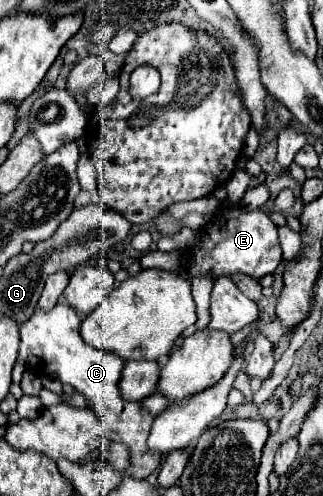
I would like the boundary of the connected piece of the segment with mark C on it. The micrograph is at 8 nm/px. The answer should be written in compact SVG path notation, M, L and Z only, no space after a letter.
M58 302L50 312L36 310L30 320L20 326L20 360L28 370L38 370L58 378L62 384L70 384L76 392L90 398L94 412L104 424L104 434L108 440L122 442L128 446L132 456L132 472L136 478L148 478L158 466L160 456L148 452L146 438L150 434L150 424L154 416L140 408L140 402L126 402L118 394L118 380L124 360L112 352L92 348L80 338L80 318L64 302Z

